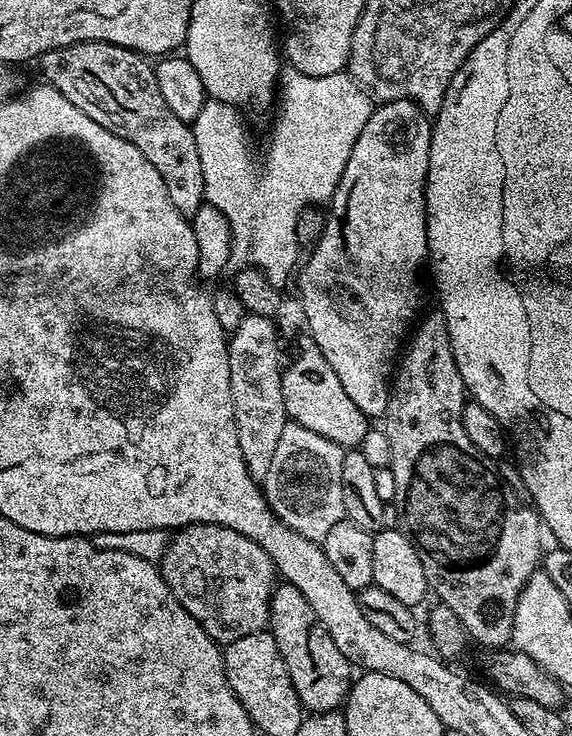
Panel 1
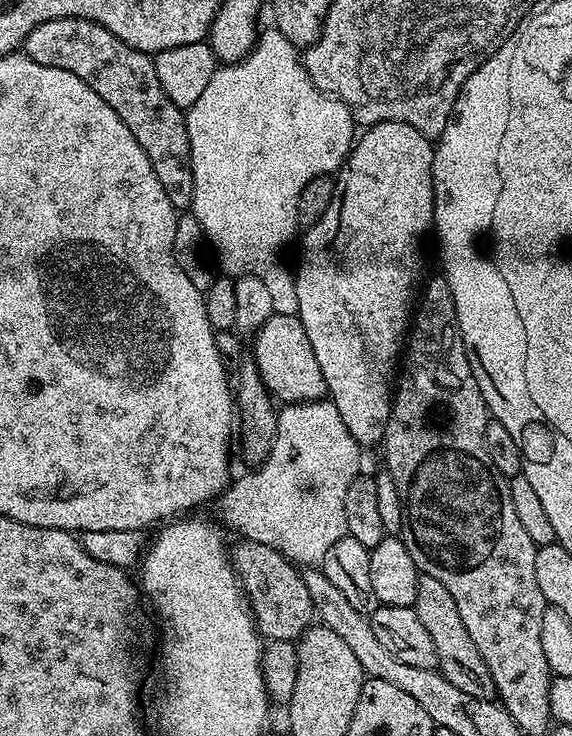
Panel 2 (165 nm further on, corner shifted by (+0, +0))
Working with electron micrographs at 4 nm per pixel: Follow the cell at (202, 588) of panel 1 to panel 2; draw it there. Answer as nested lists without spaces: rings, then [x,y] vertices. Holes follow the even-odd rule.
[[[245,539],[240,543],[244,544],[231,549],[230,559],[232,567],[236,570],[236,575],[240,578],[240,584],[244,587],[244,594],[252,606],[252,615],[256,617],[256,628],[261,637],[265,641],[291,640],[295,642],[299,640],[301,634],[312,627],[314,623],[314,609],[310,598],[310,590],[306,590],[306,582],[301,569],[292,561],[287,560],[276,548],[259,544],[250,539]]]

